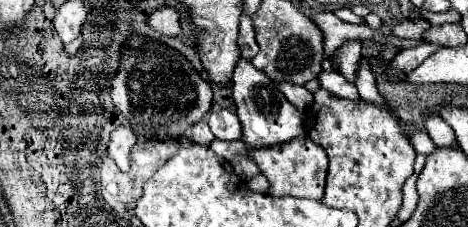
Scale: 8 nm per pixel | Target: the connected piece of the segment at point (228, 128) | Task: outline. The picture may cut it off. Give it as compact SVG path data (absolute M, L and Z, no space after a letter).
M222 108L220 112L214 112L208 118L208 126L210 126L212 134L220 140L242 138L242 124L240 124L240 118L238 118L236 110L232 110L232 108Z

